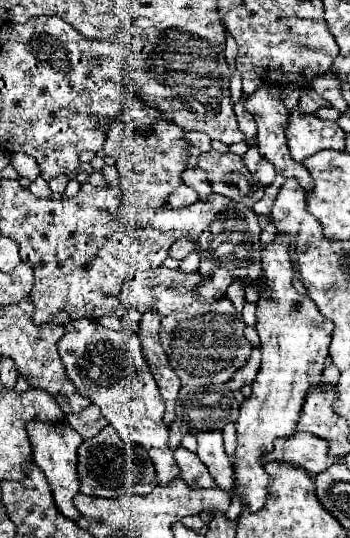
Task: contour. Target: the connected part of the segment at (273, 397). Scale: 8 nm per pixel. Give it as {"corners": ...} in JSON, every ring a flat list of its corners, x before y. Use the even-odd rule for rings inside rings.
{"corners":[[275,237,265,249,261,263,265,267,265,287,269,287,269,295,259,291,259,301,257,301,257,331,261,337,261,369,251,385,253,393,247,397,239,409,239,417,235,421,237,429,237,461,235,461,235,485,237,493,243,499,243,505,247,505,251,511,259,511,265,505,267,499,267,485,269,485,269,475,265,473,259,457,267,451,273,449,273,441,277,437,289,437,295,433,301,407,305,401,305,395,313,385,321,381,321,371,323,371,323,361,327,357,327,349,331,343,331,333,333,333,333,323,329,323,317,309,317,305,307,297,299,295,297,289,293,287,293,261,289,257,289,239,285,237]]}

